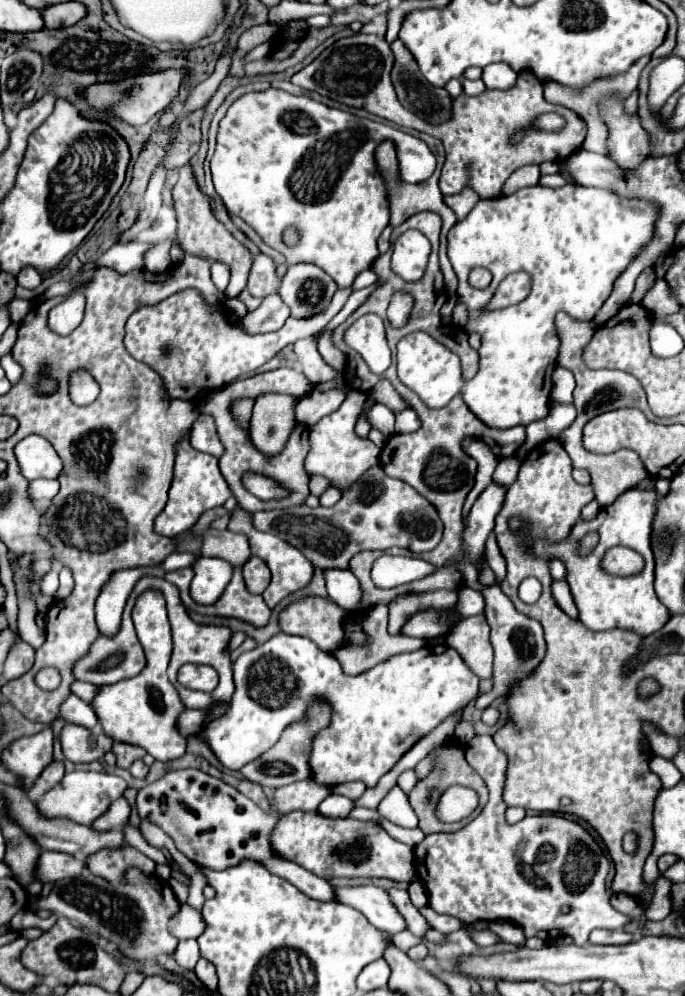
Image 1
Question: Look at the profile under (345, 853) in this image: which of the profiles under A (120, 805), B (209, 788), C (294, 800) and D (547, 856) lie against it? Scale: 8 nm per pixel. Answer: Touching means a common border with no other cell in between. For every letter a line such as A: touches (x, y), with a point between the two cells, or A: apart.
A: apart
B: touches (291, 861)
C: touches (301, 811)
D: touches (414, 862)

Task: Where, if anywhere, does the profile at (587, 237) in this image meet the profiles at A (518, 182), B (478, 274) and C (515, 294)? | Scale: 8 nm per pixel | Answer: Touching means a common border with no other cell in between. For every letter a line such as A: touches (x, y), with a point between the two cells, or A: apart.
A: touches (520, 189)
B: touches (479, 287)
C: touches (518, 301)

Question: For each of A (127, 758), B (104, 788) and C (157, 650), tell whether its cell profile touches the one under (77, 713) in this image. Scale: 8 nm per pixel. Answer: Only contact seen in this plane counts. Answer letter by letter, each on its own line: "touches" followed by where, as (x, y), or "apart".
A: apart
B: apart
C: touches (94, 711)

